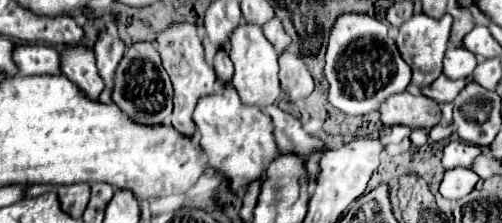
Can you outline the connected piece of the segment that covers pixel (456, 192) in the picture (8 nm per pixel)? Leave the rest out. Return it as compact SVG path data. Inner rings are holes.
M452 168L444 172L444 180L440 184L440 194L448 200L458 200L464 194L470 194L480 178L470 168Z

